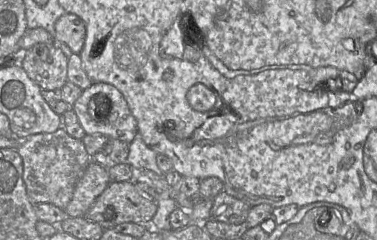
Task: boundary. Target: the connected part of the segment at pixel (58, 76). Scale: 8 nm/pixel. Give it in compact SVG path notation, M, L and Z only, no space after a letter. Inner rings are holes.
M58 42L37 44L19 56L19 64L42 90L61 89L68 81L68 58Z

